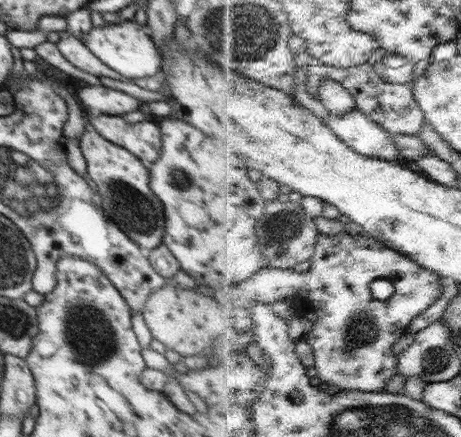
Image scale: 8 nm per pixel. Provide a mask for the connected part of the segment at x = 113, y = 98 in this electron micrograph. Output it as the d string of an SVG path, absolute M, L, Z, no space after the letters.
M102 84L98 86L86 85L76 92L76 97L83 105L84 111L91 114L106 114L110 116L121 116L127 112L138 110L142 103L130 94L120 90L108 88Z

